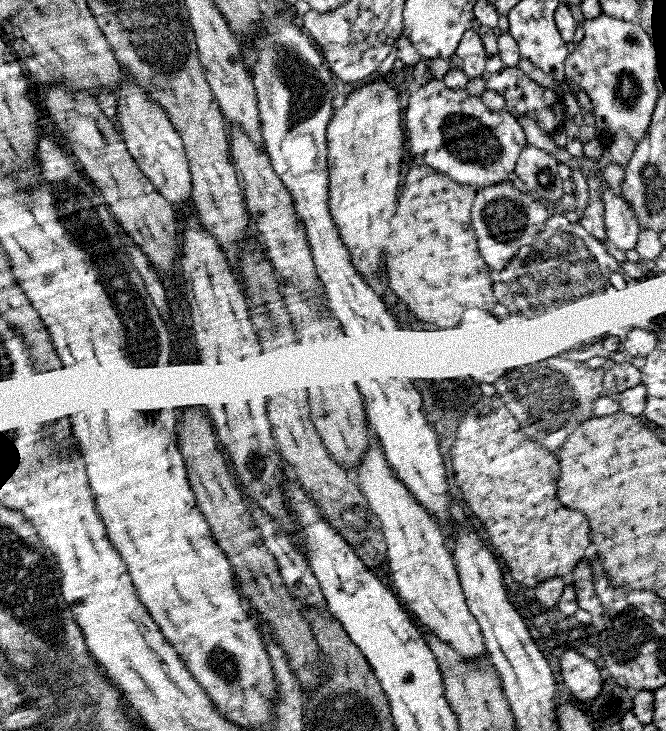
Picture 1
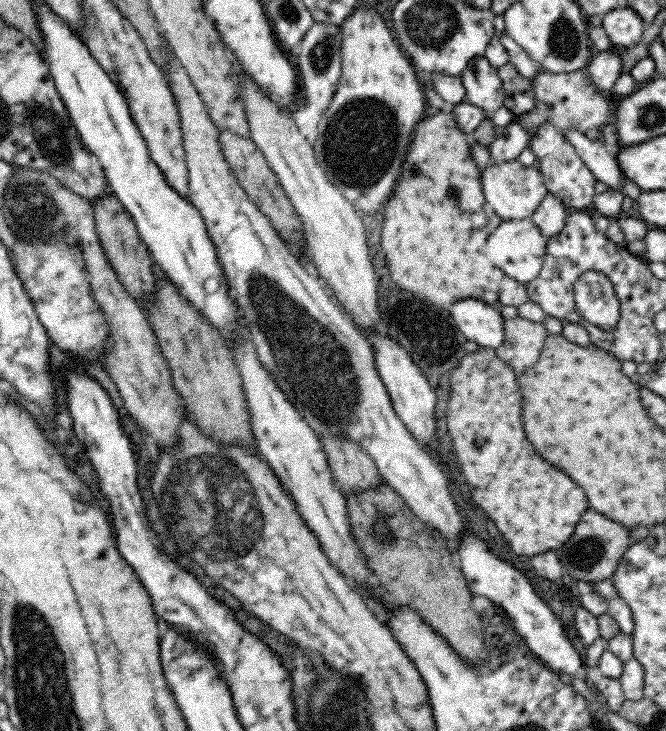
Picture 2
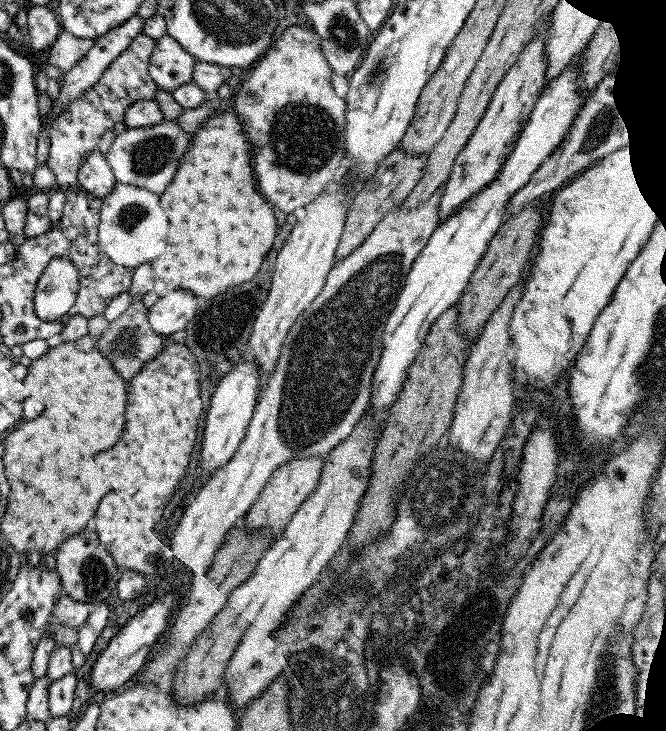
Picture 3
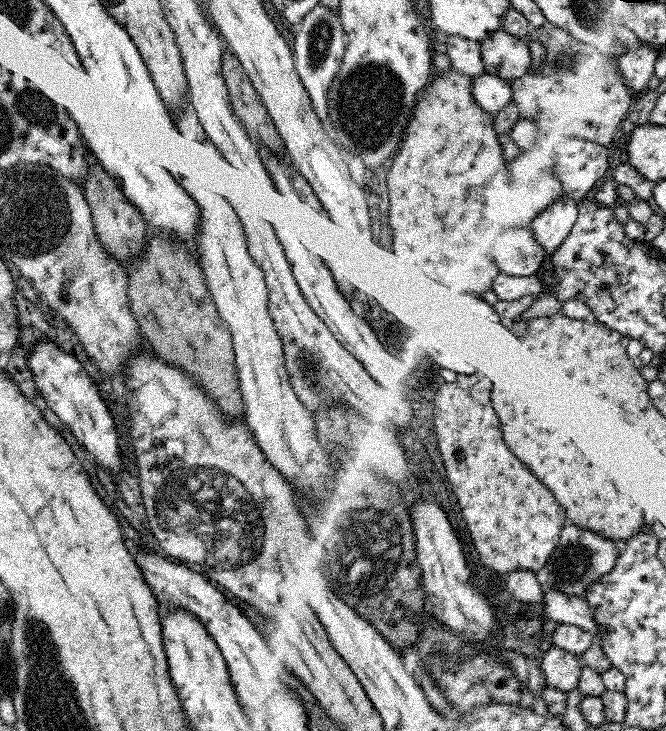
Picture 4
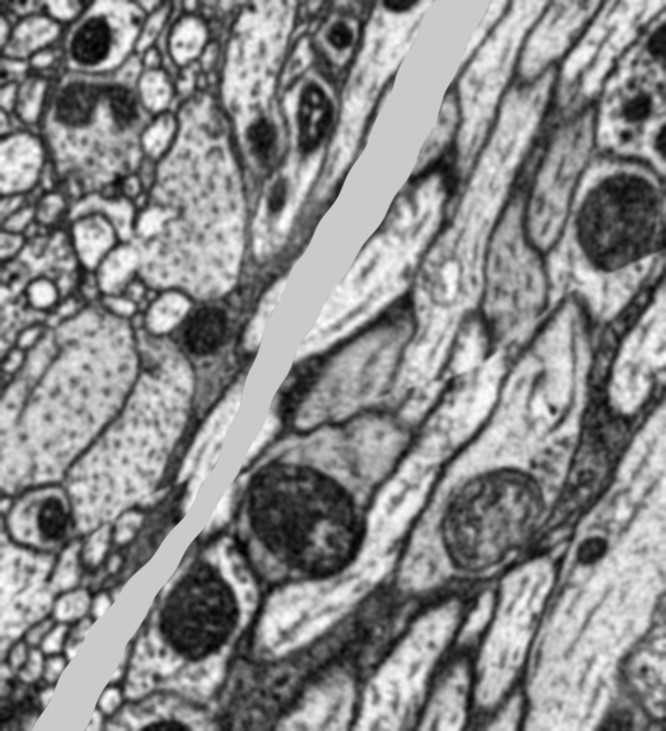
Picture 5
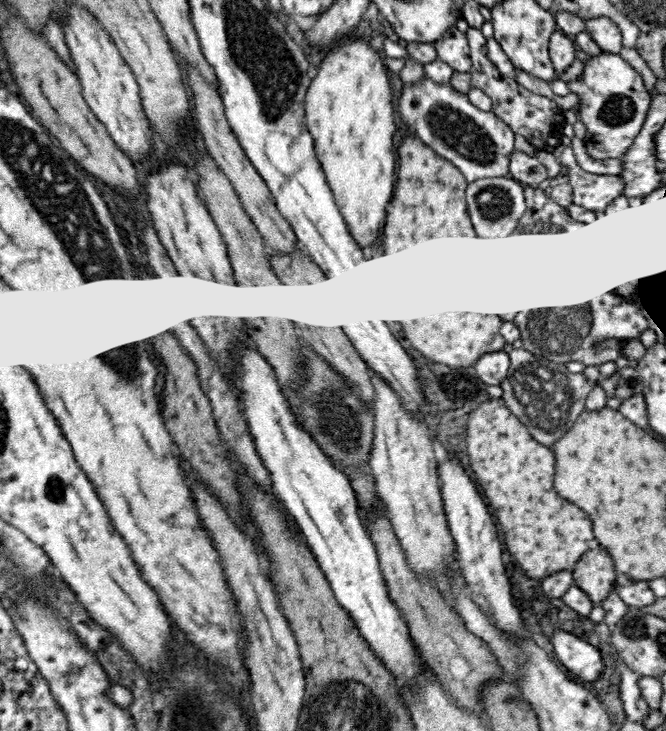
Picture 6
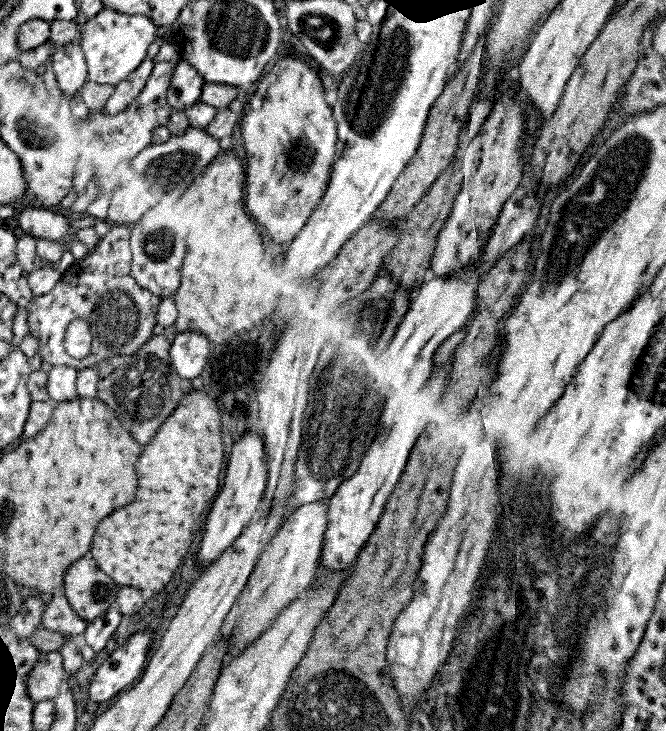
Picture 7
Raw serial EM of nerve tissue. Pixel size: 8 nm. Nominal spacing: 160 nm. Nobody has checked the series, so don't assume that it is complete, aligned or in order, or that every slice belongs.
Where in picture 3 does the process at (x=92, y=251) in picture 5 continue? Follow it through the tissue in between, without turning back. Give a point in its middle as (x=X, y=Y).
(x=98, y=177)

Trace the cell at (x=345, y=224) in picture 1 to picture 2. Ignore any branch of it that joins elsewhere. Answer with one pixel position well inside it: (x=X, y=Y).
(x=361, y=139)

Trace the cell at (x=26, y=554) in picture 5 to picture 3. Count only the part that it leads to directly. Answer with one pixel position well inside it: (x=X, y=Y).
(x=6, y=640)

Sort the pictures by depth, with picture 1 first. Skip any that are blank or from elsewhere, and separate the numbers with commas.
1, 6, 7, 3, 2, 4, 5

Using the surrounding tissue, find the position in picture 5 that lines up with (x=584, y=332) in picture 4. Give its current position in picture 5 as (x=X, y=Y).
(x=62, y=337)

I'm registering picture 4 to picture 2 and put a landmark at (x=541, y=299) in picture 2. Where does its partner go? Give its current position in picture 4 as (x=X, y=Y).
(x=541, y=289)

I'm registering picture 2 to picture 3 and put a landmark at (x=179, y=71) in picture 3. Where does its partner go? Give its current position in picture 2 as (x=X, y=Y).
(x=471, y=91)

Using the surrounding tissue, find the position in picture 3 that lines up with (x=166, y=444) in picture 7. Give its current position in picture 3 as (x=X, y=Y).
(x=146, y=399)

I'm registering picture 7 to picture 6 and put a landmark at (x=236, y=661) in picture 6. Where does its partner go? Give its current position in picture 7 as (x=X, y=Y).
(x=456, y=654)

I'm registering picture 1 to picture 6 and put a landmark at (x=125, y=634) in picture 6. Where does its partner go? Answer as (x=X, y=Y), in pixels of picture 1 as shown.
(x=117, y=642)

